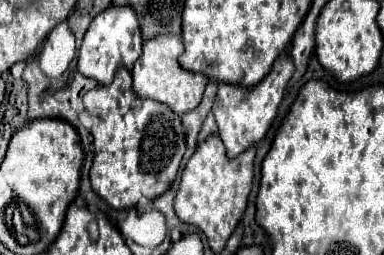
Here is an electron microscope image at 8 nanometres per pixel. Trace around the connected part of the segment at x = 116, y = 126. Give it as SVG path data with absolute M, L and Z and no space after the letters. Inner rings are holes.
M118 69L110 85L98 85L84 97L92 117L94 165L90 169L92 189L114 209L132 209L140 201L160 197L176 179L184 155L184 127L180 117L164 103L138 99L132 93L132 75Z

